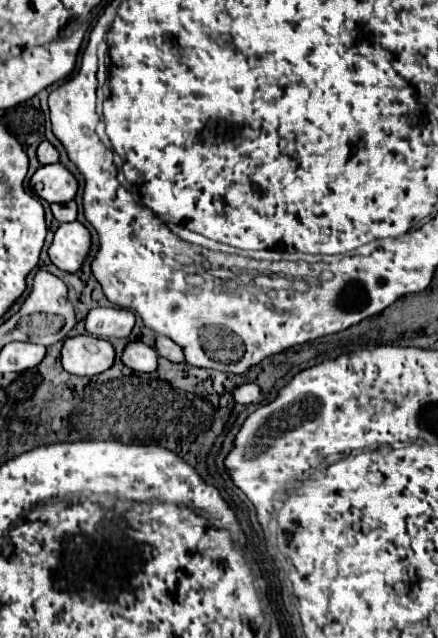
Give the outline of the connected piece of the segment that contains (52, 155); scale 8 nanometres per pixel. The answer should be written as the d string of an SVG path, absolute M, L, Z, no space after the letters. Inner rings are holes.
M43 140L37 148L37 158L41 164L55 164L59 160L59 152L47 140Z

